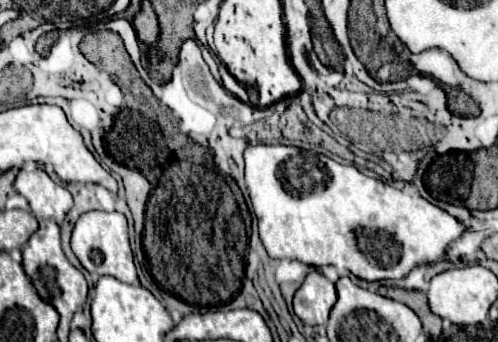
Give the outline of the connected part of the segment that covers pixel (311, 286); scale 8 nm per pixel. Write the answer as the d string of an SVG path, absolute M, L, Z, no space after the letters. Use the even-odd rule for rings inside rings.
M312 271L306 275L304 285L293 297L293 310L306 325L324 325L330 309L336 303L336 287L322 273Z

